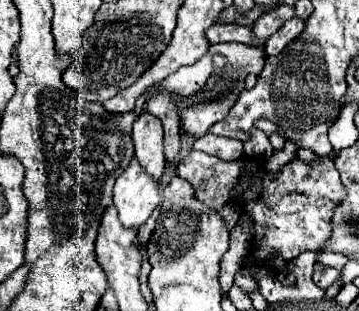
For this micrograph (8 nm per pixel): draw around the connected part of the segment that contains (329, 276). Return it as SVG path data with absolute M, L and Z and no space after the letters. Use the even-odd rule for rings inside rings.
M316 264L314 266L314 274L312 274L312 280L314 280L314 284L318 286L318 288L322 288L322 290L326 290L336 278L340 276L340 272L338 270L334 270L334 268L328 268L328 266L322 266L322 264Z

